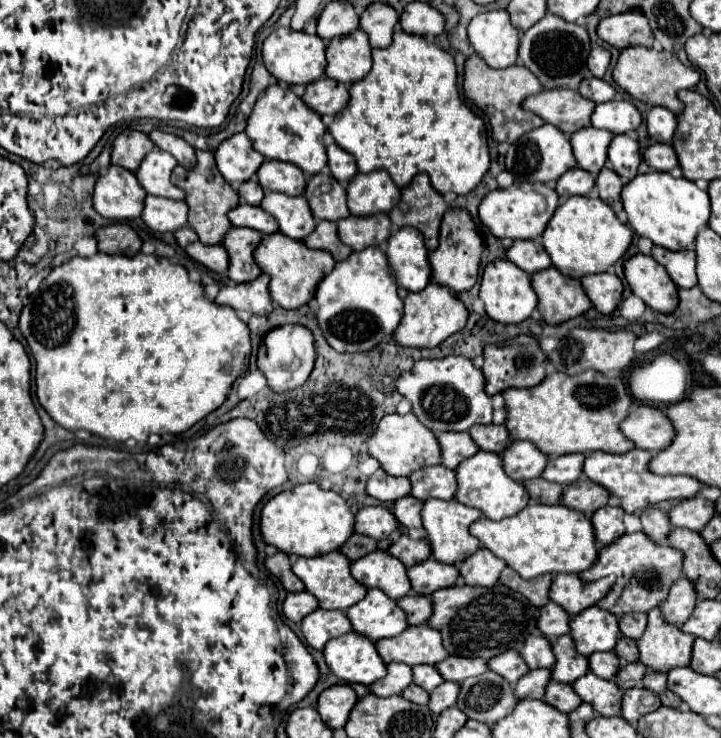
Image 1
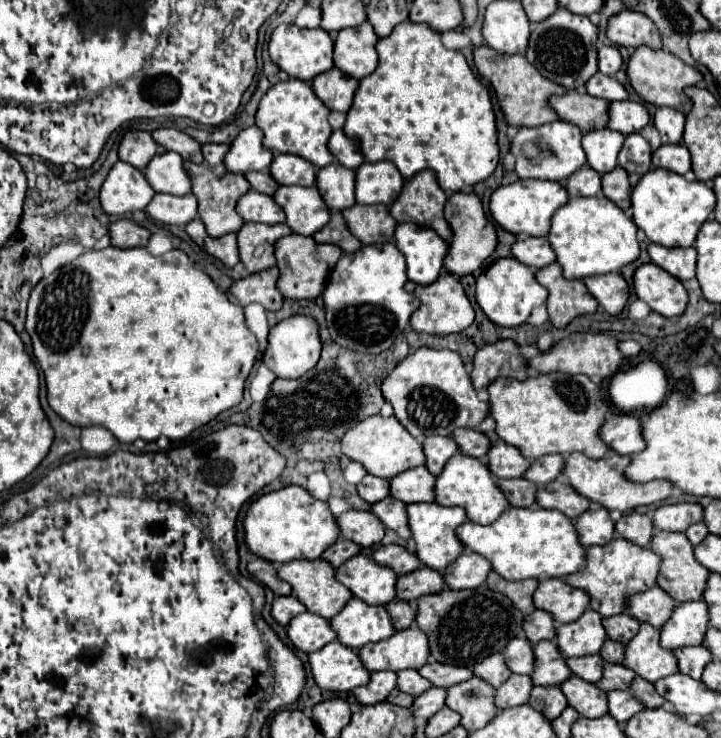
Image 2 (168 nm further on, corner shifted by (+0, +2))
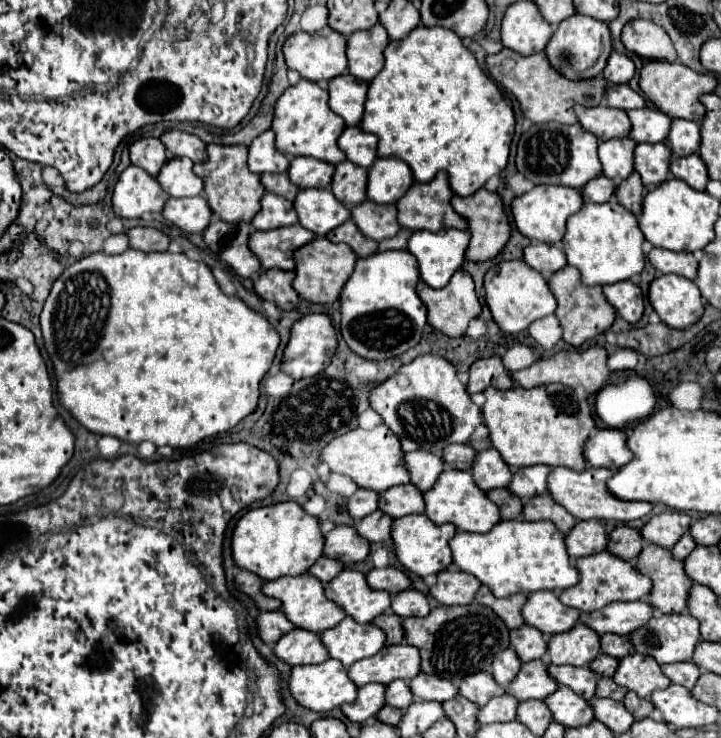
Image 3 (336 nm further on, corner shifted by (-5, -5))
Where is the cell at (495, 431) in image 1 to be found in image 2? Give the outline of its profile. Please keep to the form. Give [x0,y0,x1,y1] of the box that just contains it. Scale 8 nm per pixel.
[452,429,490,459]

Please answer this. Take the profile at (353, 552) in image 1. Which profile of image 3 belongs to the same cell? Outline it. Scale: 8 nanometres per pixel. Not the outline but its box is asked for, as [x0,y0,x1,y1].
[309,556,345,582]

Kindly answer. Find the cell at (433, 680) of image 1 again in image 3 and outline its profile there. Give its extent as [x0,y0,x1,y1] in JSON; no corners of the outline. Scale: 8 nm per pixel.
[385,680,413,708]

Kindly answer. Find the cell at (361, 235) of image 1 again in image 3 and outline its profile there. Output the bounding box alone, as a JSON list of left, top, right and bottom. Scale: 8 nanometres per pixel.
[351,200,401,242]

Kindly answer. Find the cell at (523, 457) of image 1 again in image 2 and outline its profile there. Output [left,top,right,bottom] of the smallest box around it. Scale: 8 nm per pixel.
[488,443,528,479]

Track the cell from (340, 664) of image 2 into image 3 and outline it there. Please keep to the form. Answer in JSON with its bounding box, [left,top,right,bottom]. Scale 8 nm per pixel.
[289,658,359,712]

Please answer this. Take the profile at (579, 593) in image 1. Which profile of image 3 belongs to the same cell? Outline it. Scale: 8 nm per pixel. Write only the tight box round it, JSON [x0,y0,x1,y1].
[523,592,577,634]

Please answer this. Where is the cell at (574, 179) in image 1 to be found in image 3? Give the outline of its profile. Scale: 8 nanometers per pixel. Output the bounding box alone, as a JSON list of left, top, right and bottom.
[581,174,615,202]

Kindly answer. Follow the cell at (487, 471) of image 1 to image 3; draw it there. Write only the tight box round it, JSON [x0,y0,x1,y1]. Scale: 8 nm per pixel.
[425,468,499,532]

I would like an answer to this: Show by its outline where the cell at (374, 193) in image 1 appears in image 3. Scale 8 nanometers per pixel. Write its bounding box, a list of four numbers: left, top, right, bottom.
[367,158,413,204]

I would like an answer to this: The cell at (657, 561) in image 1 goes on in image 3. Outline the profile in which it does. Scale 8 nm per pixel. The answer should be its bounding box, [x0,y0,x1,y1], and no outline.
[559,550,653,612]

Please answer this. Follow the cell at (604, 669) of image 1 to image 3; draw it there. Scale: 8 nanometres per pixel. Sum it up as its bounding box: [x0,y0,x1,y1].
[549,666,597,700]

